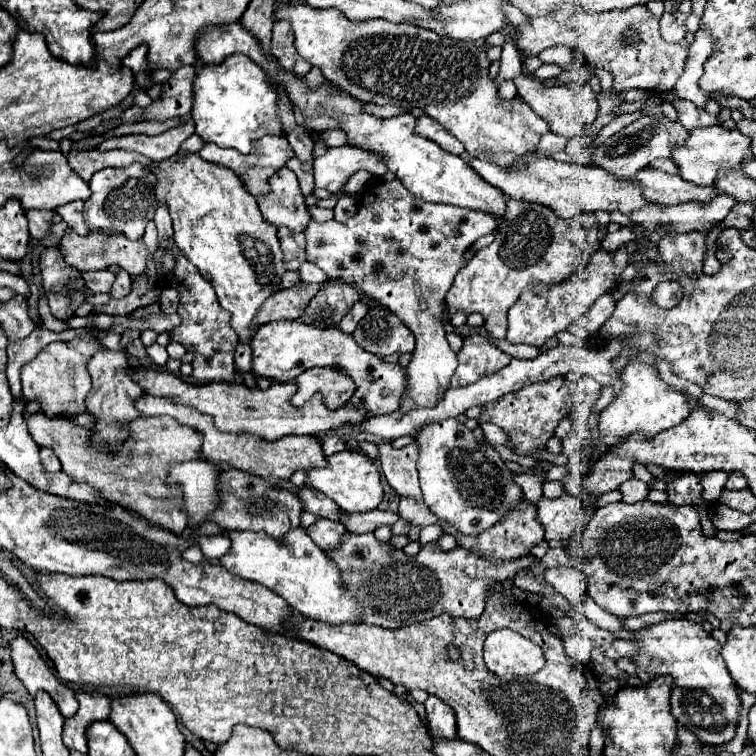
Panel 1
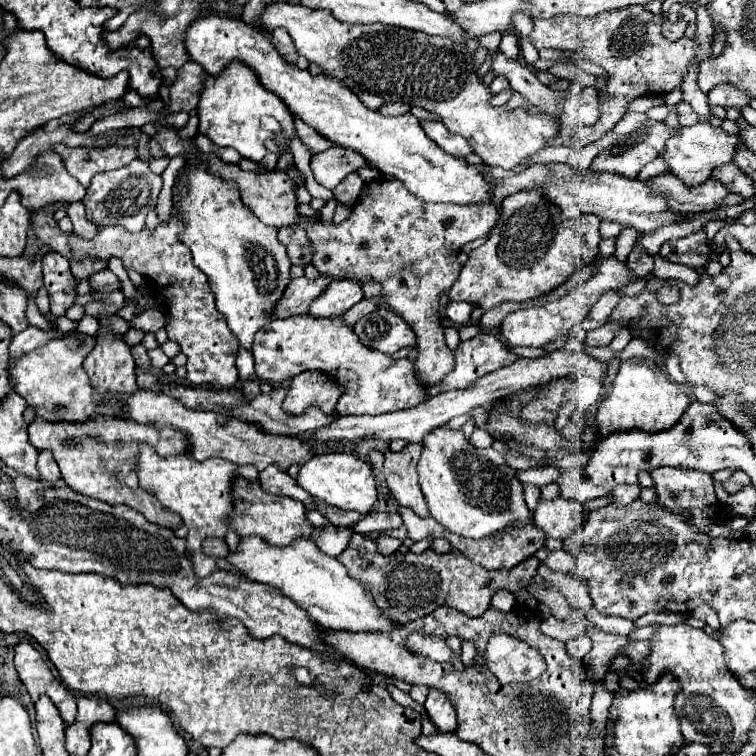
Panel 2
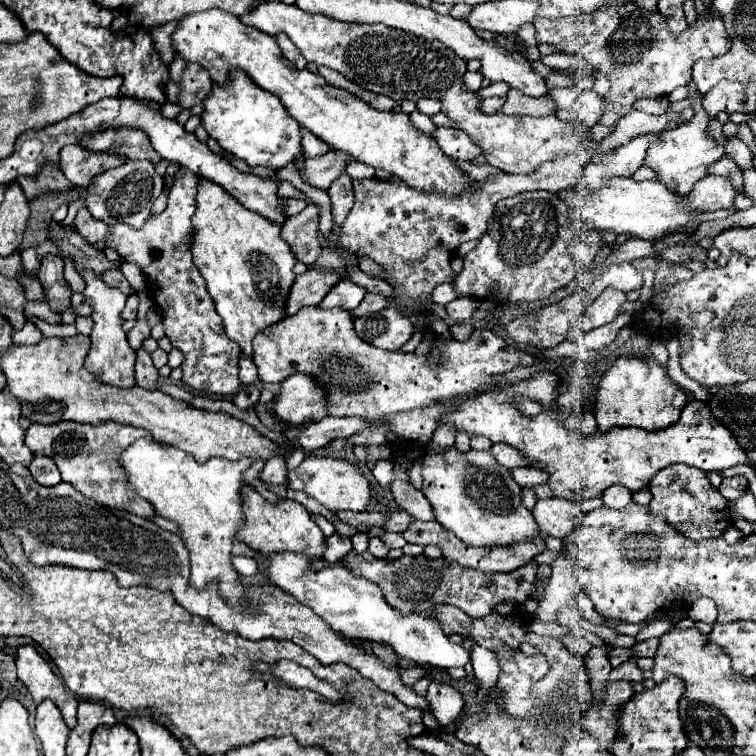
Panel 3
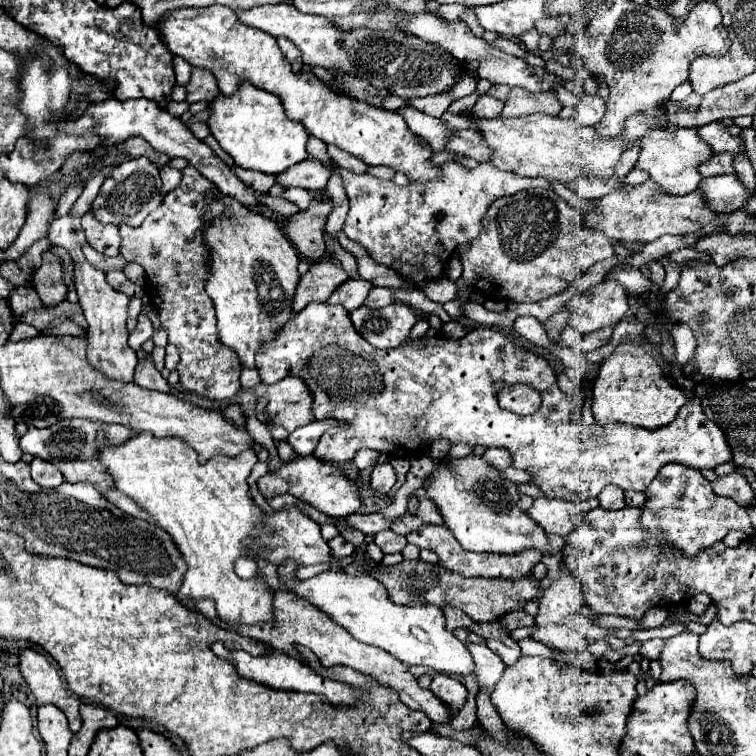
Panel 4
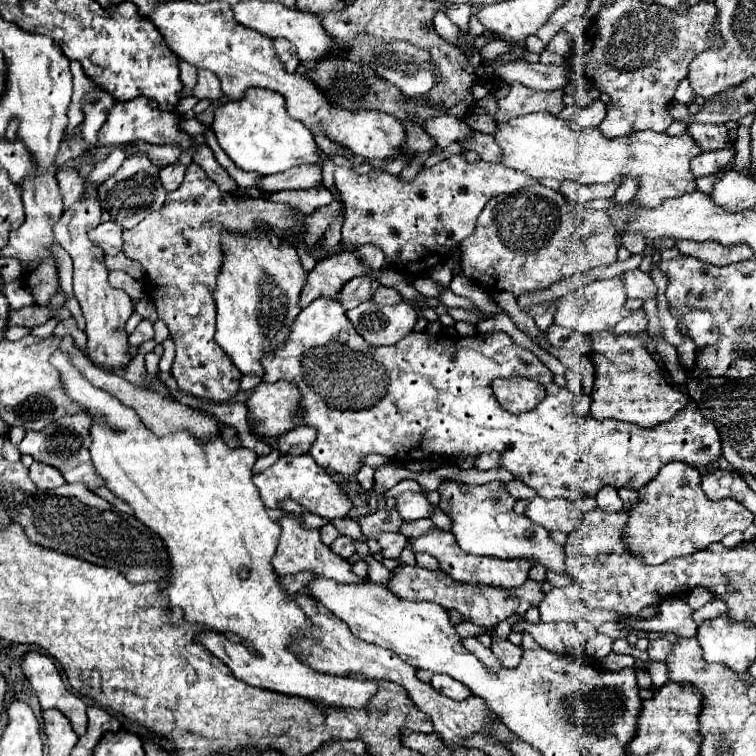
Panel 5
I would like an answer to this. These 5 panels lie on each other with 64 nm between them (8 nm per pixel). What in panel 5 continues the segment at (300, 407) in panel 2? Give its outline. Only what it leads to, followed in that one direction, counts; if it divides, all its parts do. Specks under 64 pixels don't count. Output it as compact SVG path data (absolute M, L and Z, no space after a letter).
M278 380L274 384L258 384L248 396L248 418L256 424L260 436L280 436L302 424L302 396L296 384Z

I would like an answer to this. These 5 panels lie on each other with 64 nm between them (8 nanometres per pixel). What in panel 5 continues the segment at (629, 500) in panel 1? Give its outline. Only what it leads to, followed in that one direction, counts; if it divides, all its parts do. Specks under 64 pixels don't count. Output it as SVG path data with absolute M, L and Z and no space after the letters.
M604 486L596 494L596 500L604 512L620 512L622 510L622 500L618 496L618 488L614 488L614 486Z

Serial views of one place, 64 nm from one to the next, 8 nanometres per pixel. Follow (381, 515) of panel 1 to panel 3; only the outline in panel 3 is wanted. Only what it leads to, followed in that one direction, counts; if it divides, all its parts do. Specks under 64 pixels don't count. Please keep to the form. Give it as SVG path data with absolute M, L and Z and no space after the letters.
M396 510L396 512L388 514L388 518L386 518L386 522L384 522L384 530L402 534L402 532L406 532L406 528L408 528L408 524L410 524L412 520L414 520L414 518L412 518L410 514L404 514L404 510L402 510L402 512Z

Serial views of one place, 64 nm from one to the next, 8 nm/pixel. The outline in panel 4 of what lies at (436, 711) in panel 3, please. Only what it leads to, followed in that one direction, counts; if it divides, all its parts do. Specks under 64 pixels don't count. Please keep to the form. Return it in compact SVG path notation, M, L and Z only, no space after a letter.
M442 674L434 676L434 680L430 684L430 692L456 712L464 706L466 696L468 696L464 684L460 684L458 680L452 680L448 676L442 676Z

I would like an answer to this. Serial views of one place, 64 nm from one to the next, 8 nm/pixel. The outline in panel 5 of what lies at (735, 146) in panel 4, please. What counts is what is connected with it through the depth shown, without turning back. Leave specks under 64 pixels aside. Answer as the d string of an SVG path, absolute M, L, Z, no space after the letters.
M692 124L688 132L702 150L720 150L732 146L728 128L724 124Z

